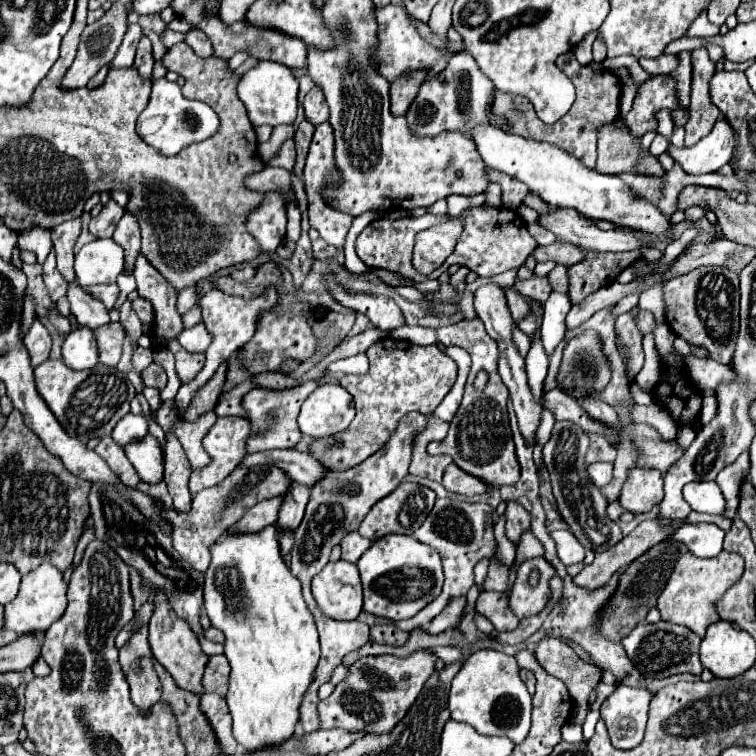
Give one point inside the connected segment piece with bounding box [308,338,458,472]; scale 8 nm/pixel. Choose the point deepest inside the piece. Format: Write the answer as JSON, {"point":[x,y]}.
{"point":[403,377]}

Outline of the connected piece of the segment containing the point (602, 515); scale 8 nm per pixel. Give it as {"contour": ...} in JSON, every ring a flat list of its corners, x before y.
{"contour":[[556,422,552,436,542,450,542,456,550,472,552,490,558,500,558,508,564,522,570,526,572,534,584,544,584,548,590,548,594,552,604,552,622,540,622,532,616,522,610,522,606,518,608,502,600,494,600,490,588,480,586,460,584,460,586,450,588,450,588,434,580,426,572,422]]}

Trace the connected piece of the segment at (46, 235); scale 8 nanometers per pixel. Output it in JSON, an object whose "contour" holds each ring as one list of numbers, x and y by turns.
{"contour":[[30,228,28,232,24,230,18,234,18,246,24,250,32,250,38,256,38,264,44,264,48,252,52,250,52,240,50,240,50,230,46,228]]}

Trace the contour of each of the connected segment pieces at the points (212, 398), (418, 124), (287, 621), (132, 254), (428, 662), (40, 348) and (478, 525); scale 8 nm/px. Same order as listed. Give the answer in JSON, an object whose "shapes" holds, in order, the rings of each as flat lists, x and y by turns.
{"shapes":[[[222,362,220,368,214,372,214,376,204,384,204,388,200,388,196,392,196,396,190,402,192,410,184,412,184,414,188,414,188,420,196,420,196,416,200,416,200,412,208,412,216,406,216,400,226,384,226,370,228,370,228,362]],[[466,50,452,52,446,68,420,86,414,102,406,112,408,128,414,136,436,136,442,132,460,132,472,138,472,130,480,124,488,124,506,132,508,120,500,114,496,116,490,114,492,98,494,98,492,90,494,90,494,84,480,72,478,64,474,64,474,58]],[[266,526,258,532,246,534,224,530,210,546,210,554,212,562,204,574,204,610,212,626,222,630,226,636,224,654,232,668,226,702,234,720,234,738,246,750,288,740,298,722,300,700,312,682,314,668,320,660,316,624,304,604,300,582,290,574,282,560,276,526]],[[126,212,114,232,114,242,118,242,124,252,126,252,126,268,132,270,134,268,134,260,140,252,140,226,138,226,138,218,132,212]],[[418,650,418,652,414,652,406,658,382,654,382,656,364,656,364,658,356,660,354,664,348,666,346,678,340,684,336,684,334,692,326,700,320,700,320,704,318,704,320,728,324,728,324,730,340,728,340,730,346,730,346,732,366,732,366,734,386,734,386,732,390,732,408,714,412,704,420,696,426,680,434,672,436,660,438,660,438,656,428,652,428,650]],[[34,316,32,328,28,328,26,336,24,336,26,348,30,352,32,358,32,368,36,368,40,362,46,362,50,354,50,332,46,330,46,326,40,322,38,316]],[[438,498,432,512,424,520,424,524,414,532,414,538,432,546,438,550,444,566,444,588,442,594,432,600,426,608,422,608,416,616,408,620,398,620,396,626,400,630,414,630,424,624,428,624,436,614,442,612,442,608,448,604,454,596,464,596,470,586,474,584,474,566,480,558,494,556,494,530,492,530,492,508,488,504,470,504,464,500,452,500,452,498]]]}

